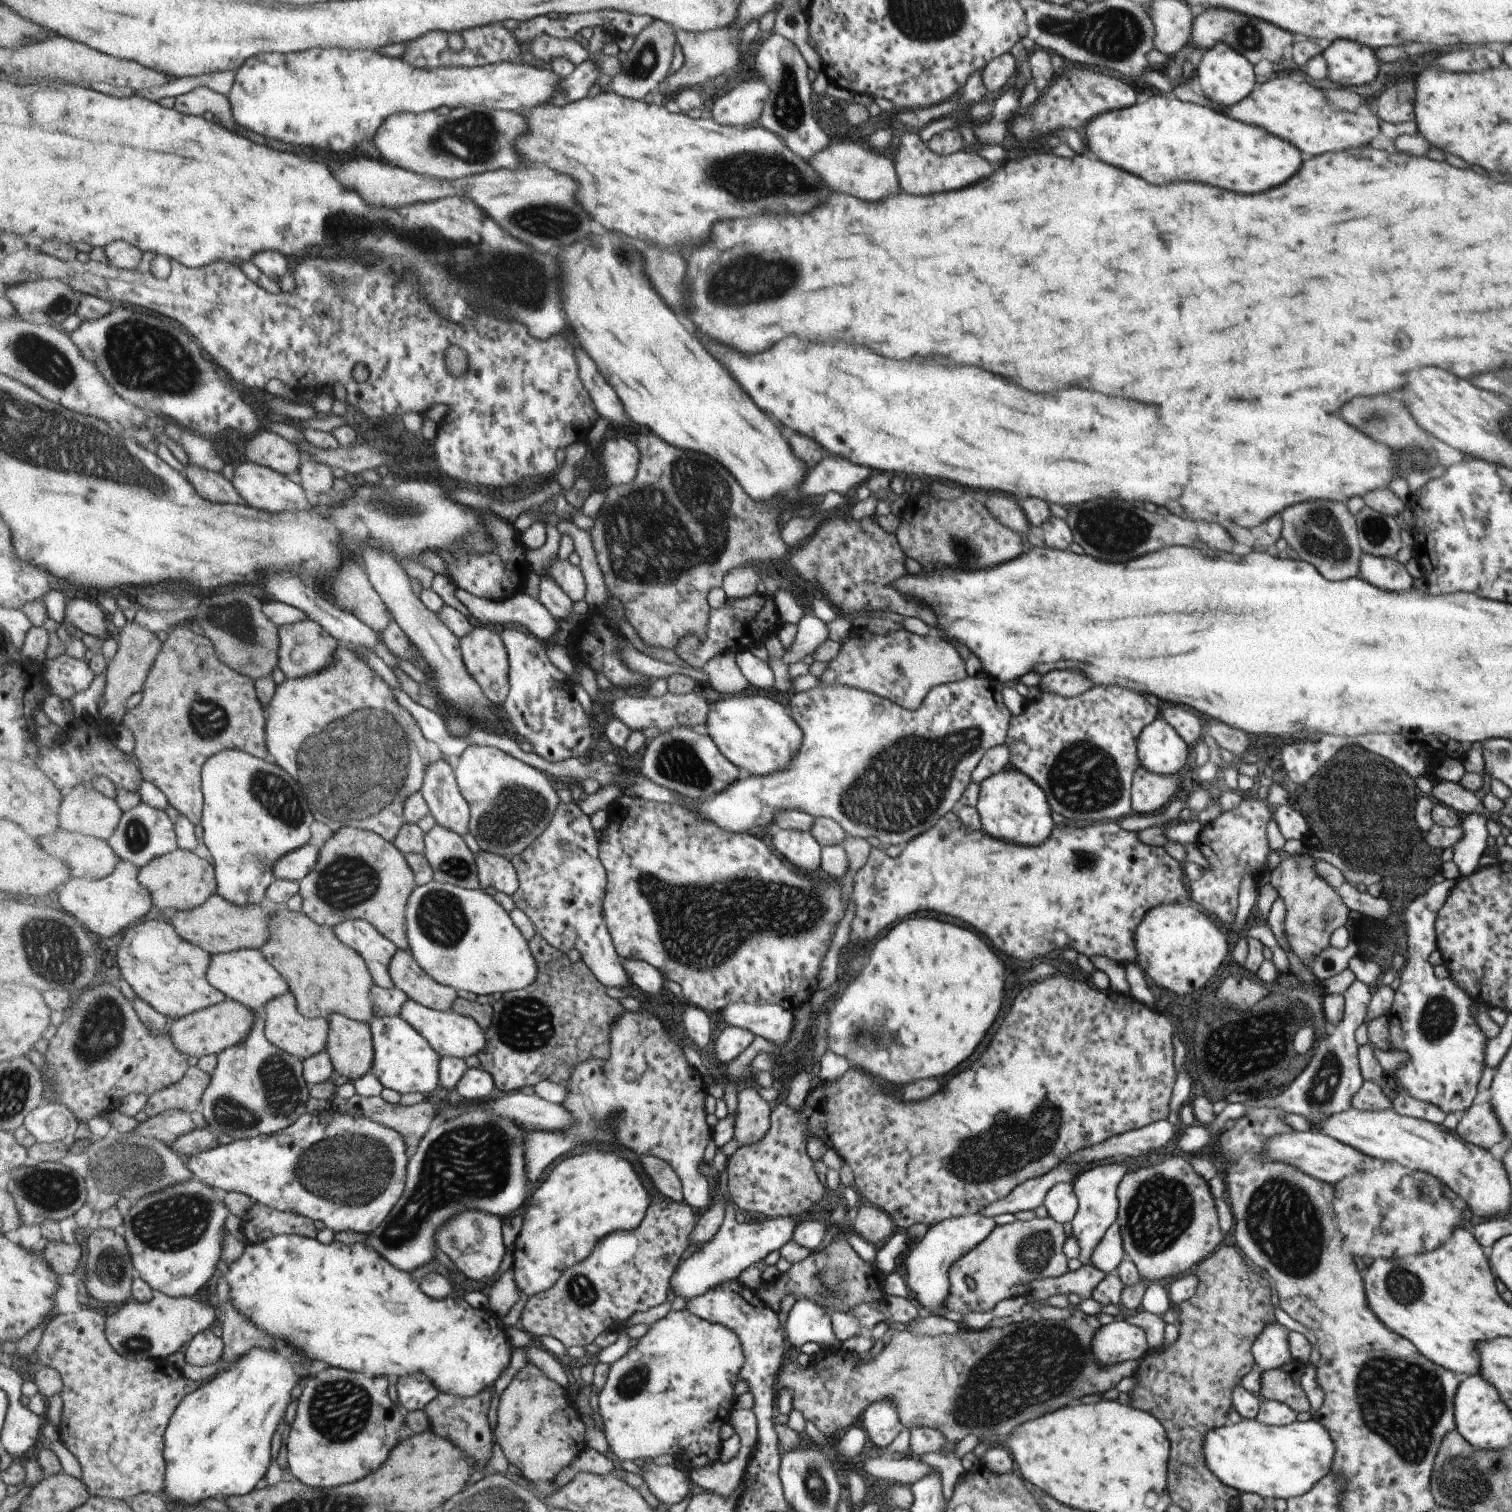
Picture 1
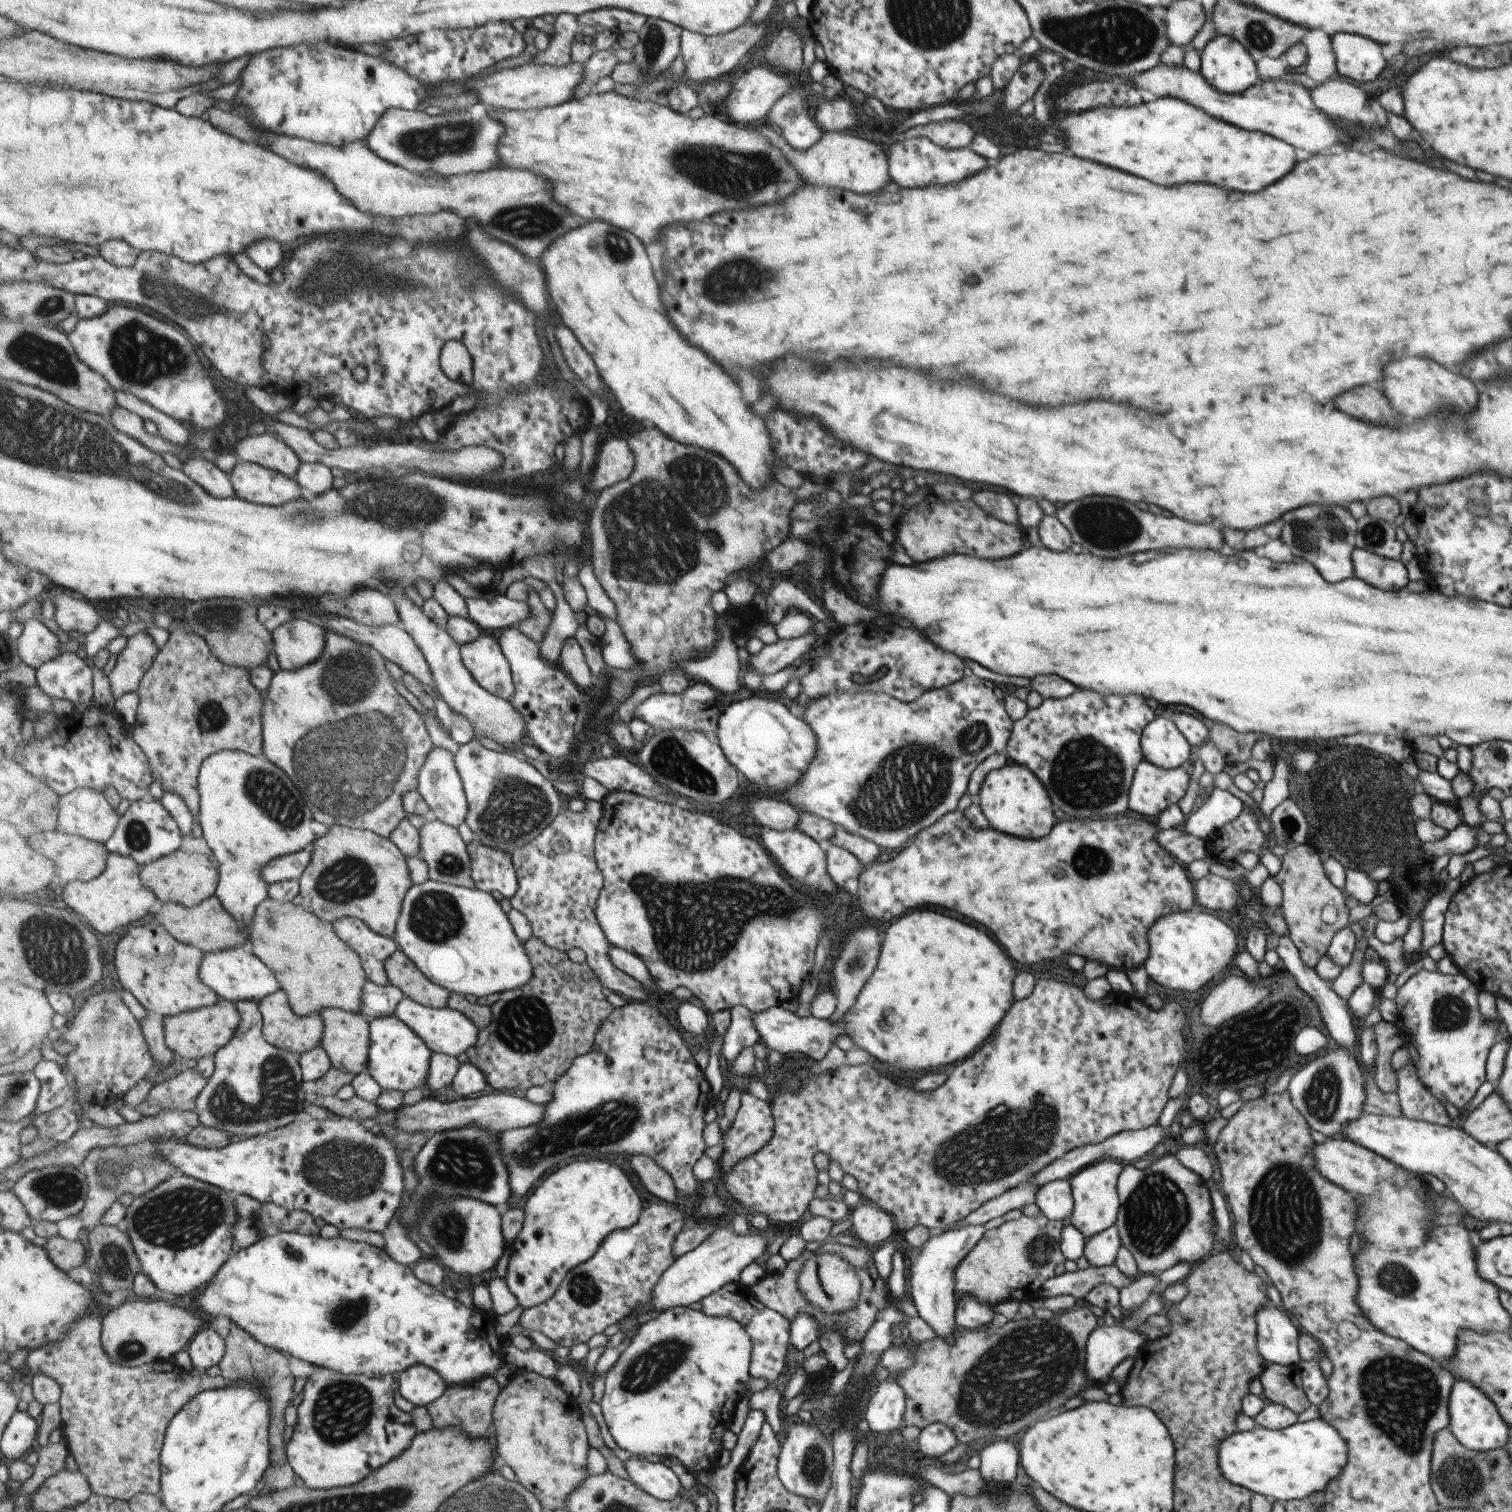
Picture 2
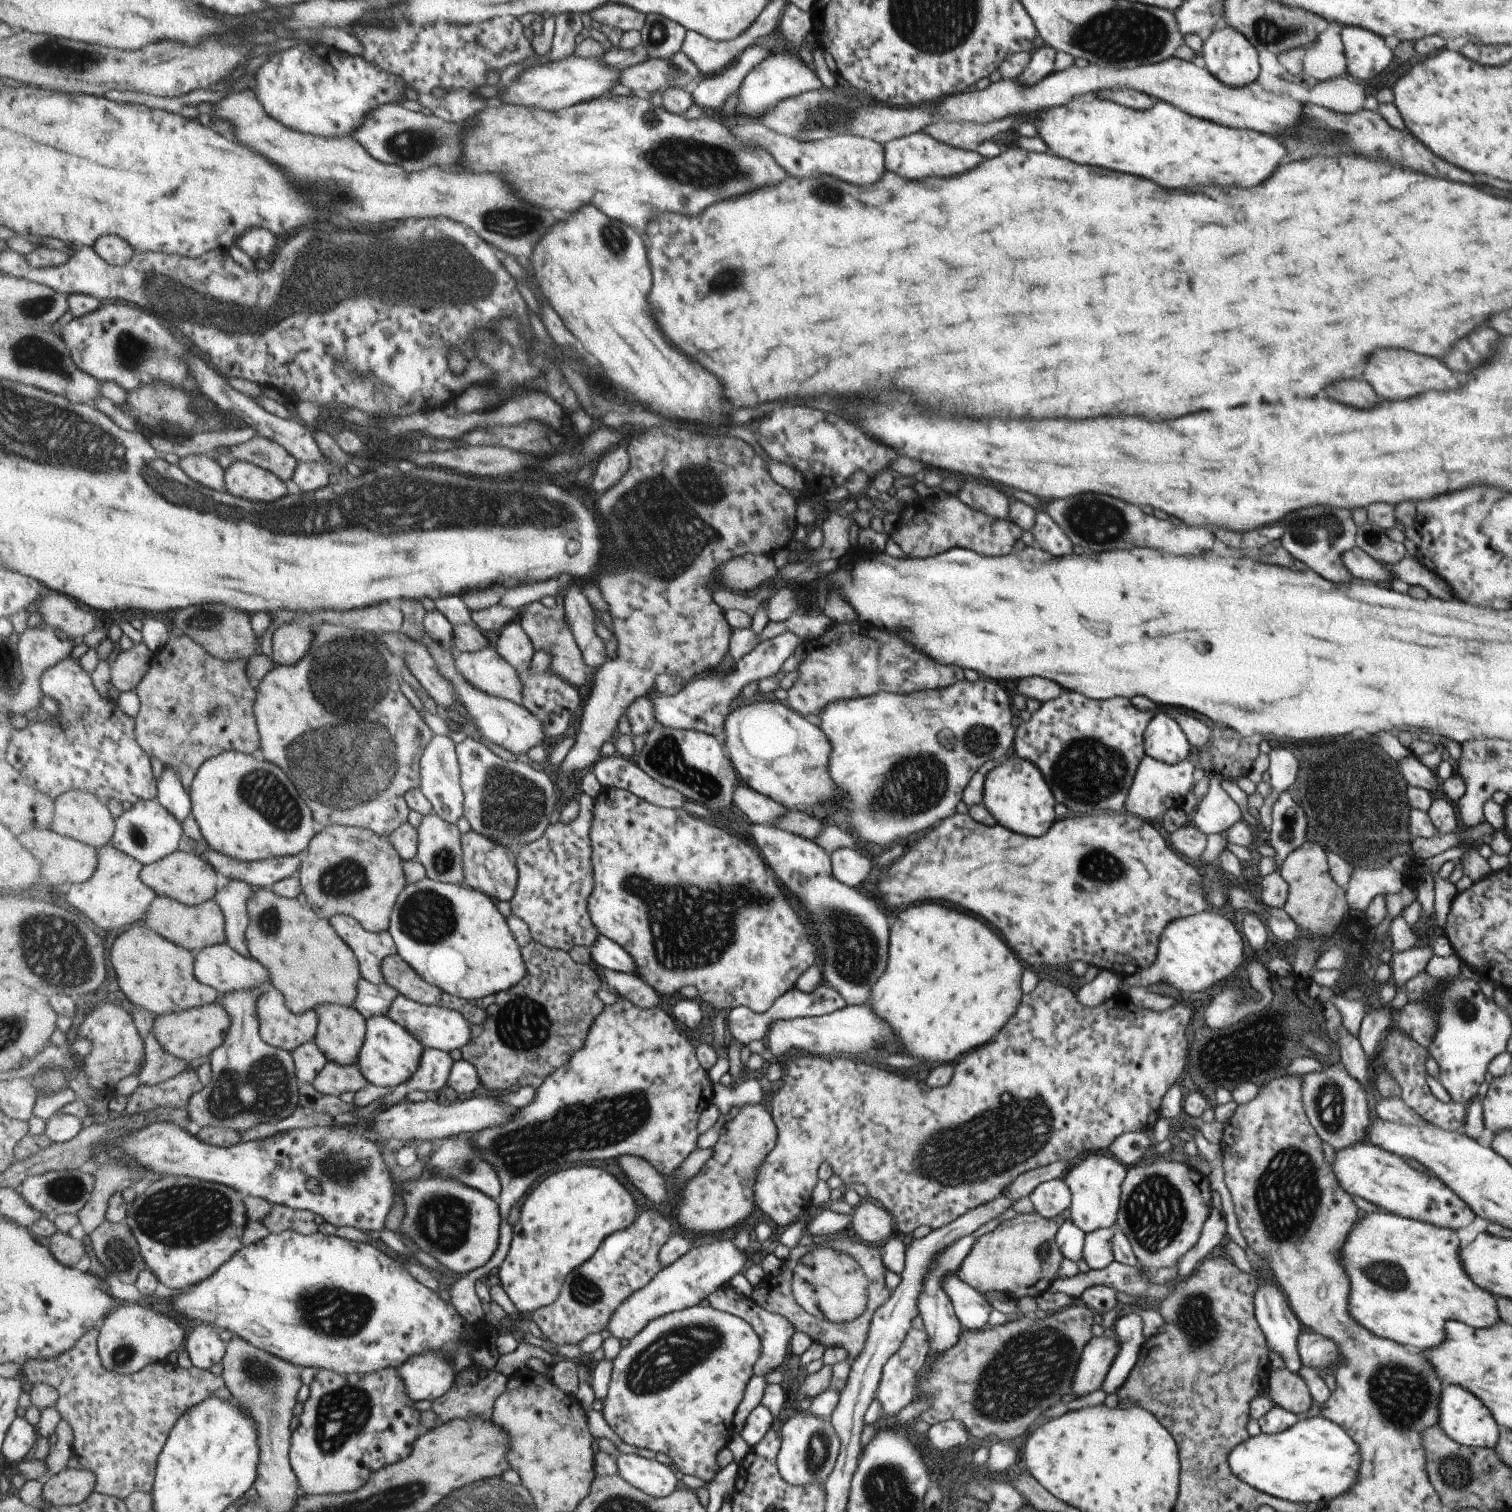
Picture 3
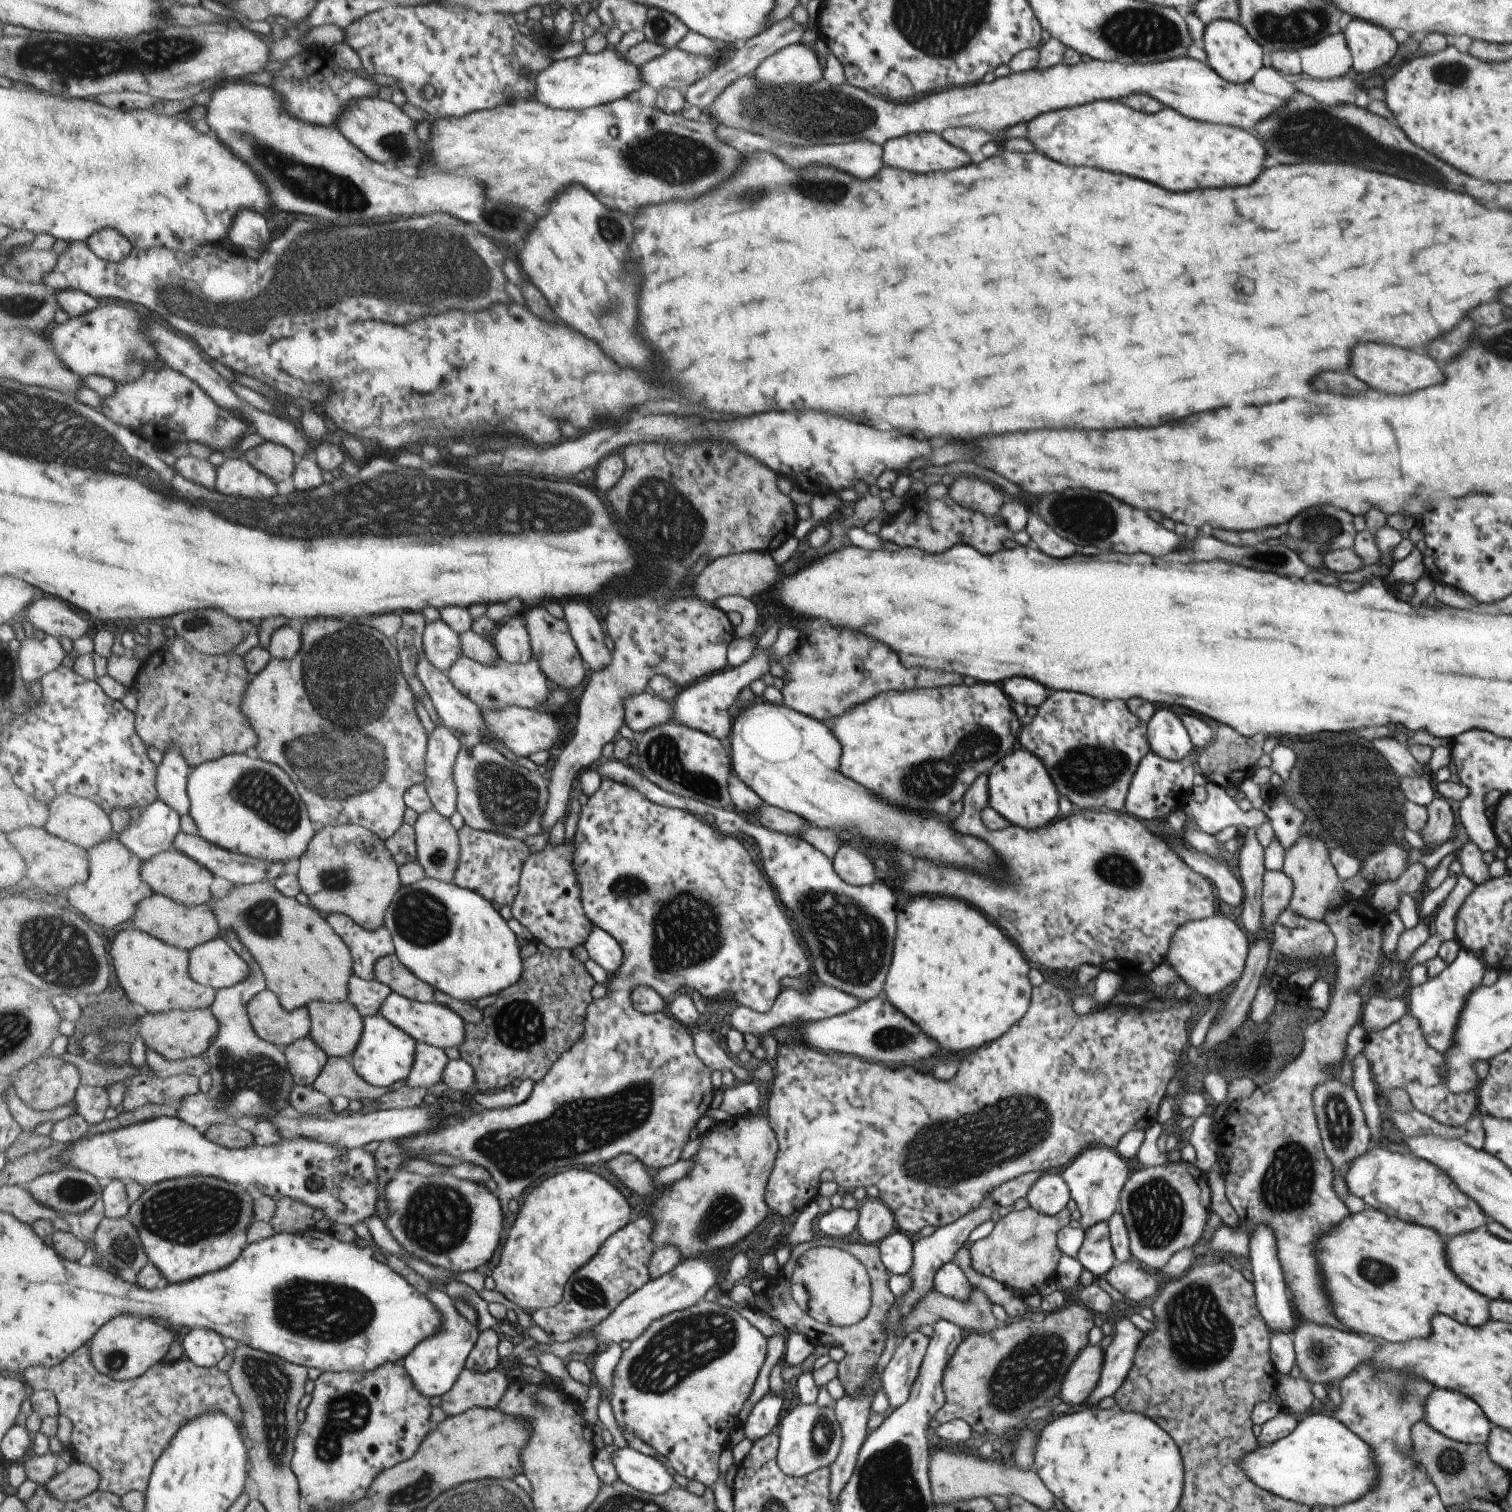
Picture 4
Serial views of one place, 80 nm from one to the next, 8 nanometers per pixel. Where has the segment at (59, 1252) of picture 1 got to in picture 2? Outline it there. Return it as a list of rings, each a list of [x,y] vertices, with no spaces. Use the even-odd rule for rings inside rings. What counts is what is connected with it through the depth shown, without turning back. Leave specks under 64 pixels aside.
[[[60,1235],[49,1239],[45,1248],[51,1261],[63,1272],[69,1272],[69,1270],[83,1265],[85,1254],[87,1254],[81,1242],[67,1240]]]

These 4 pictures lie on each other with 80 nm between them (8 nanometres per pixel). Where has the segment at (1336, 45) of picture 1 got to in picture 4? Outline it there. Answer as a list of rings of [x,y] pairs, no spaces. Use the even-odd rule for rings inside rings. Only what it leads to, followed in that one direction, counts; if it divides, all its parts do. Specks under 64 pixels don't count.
[[[1351,20],[1343,32],[1345,42],[1349,44],[1352,69],[1355,72],[1367,72],[1383,66],[1395,54],[1395,38],[1379,26],[1373,26],[1365,20]]]

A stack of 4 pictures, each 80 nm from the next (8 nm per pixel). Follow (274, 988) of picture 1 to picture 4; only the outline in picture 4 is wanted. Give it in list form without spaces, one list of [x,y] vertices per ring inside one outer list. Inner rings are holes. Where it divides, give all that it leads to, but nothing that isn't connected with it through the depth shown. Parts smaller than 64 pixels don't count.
[[[221,936],[190,951],[190,975],[217,991],[241,984],[251,976],[251,964],[243,960]]]

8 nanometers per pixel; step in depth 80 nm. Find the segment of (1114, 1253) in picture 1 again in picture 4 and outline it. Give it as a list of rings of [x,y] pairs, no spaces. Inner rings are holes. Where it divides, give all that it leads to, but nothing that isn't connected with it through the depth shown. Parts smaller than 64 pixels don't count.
[[[1106,1222],[1093,1224],[1091,1228],[1083,1230],[1083,1242],[1077,1250],[1077,1261],[1093,1277],[1102,1277],[1113,1267],[1115,1256],[1110,1246]]]

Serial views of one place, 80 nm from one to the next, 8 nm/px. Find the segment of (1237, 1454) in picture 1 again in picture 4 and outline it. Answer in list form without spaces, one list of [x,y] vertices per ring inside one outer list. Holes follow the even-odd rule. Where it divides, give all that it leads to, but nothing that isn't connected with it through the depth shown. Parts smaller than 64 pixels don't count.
[[[1321,1414],[1305,1416],[1287,1436],[1244,1453],[1236,1463],[1260,1489],[1311,1508],[1335,1508],[1356,1501],[1374,1488],[1378,1472],[1372,1459],[1372,1448],[1335,1417]]]

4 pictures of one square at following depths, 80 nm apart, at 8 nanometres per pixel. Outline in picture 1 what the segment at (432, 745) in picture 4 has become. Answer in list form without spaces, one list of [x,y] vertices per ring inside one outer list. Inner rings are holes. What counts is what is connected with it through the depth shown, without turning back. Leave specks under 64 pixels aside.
[[[441,757],[429,765],[419,792],[429,804],[436,823],[459,836],[470,833],[471,806],[461,793],[456,770],[447,760]]]

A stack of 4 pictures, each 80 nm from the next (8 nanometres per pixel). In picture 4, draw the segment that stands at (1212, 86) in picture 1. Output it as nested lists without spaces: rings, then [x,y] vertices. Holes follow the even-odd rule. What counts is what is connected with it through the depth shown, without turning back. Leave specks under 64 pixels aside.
[[[1213,19],[1204,26],[1200,45],[1206,54],[1206,65],[1230,83],[1246,83],[1263,66],[1261,46],[1236,21]]]

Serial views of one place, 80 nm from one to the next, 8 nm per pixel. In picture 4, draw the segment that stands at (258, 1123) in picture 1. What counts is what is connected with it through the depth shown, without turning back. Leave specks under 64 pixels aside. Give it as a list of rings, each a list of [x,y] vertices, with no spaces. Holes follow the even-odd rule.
[[[229,928],[227,932],[222,933],[222,937],[235,953],[247,960],[247,964],[251,964],[251,976],[249,980],[243,980],[235,987],[219,990],[215,1004],[210,1007],[222,1025],[218,1039],[210,1051],[206,1052],[212,1068],[213,1086],[208,1093],[187,1095],[185,1100],[178,1104],[178,1117],[195,1128],[203,1128],[207,1124],[215,1126],[235,1123],[243,1117],[258,1120],[277,1116],[292,1107],[291,1090],[295,1088],[295,1078],[283,1048],[259,1037],[250,1018],[252,1000],[268,989],[263,970],[249,952],[249,948],[239,940],[239,934],[235,930]]]

